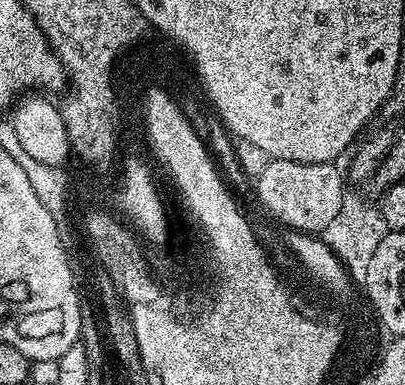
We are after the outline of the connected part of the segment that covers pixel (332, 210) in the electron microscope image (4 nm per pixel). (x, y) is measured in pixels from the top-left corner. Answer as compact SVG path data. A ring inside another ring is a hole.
M272 159L269 165L254 180L253 187L259 190L263 207L279 223L291 231L321 233L329 221L340 212L343 189L343 175L335 168L334 162L302 163Z

